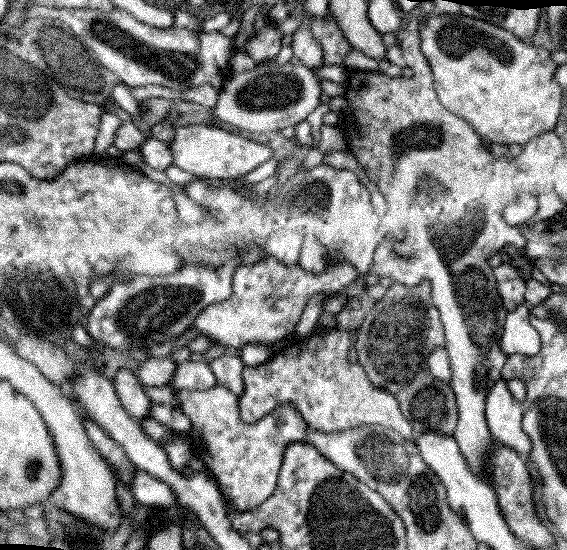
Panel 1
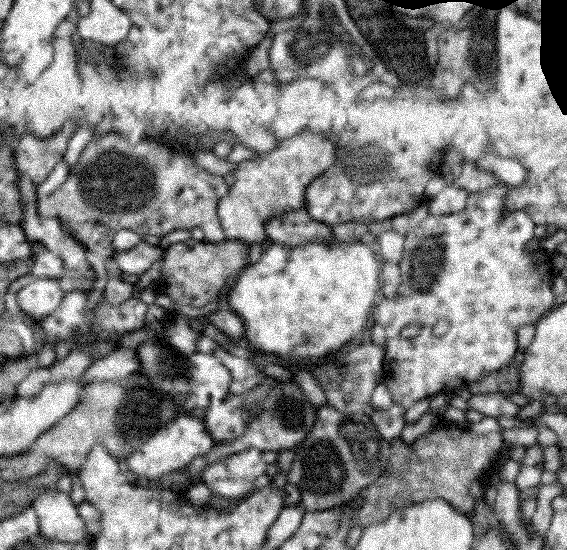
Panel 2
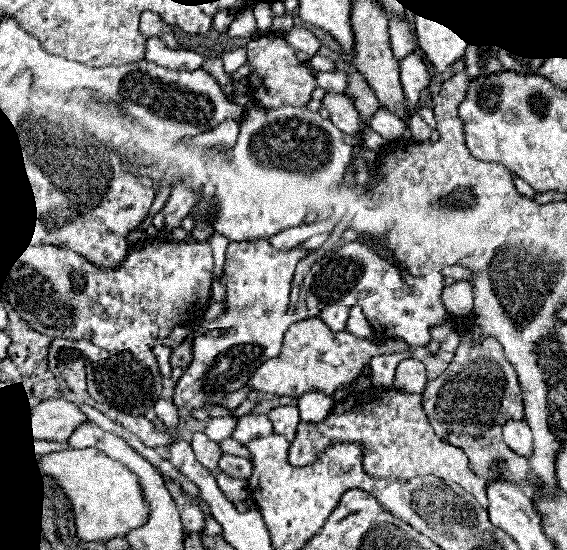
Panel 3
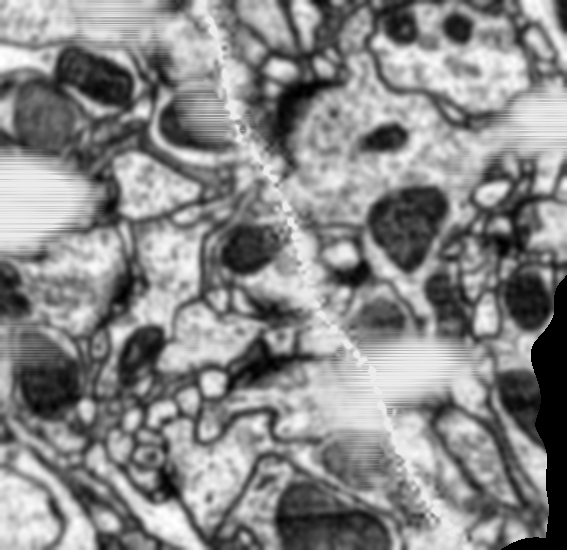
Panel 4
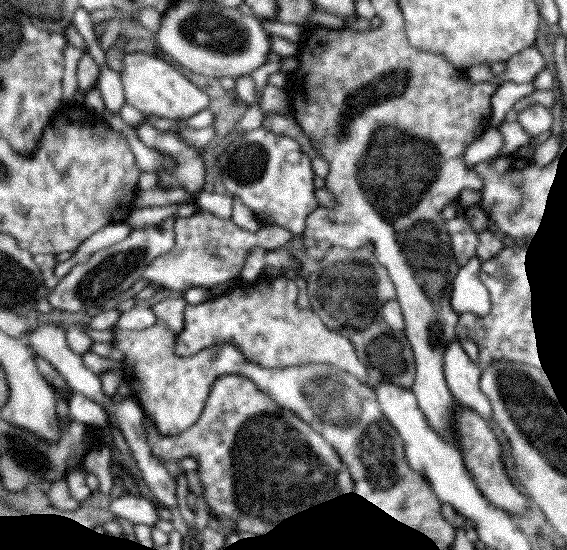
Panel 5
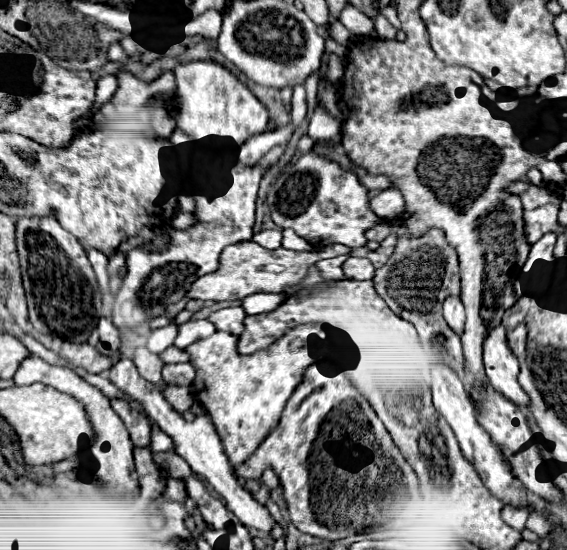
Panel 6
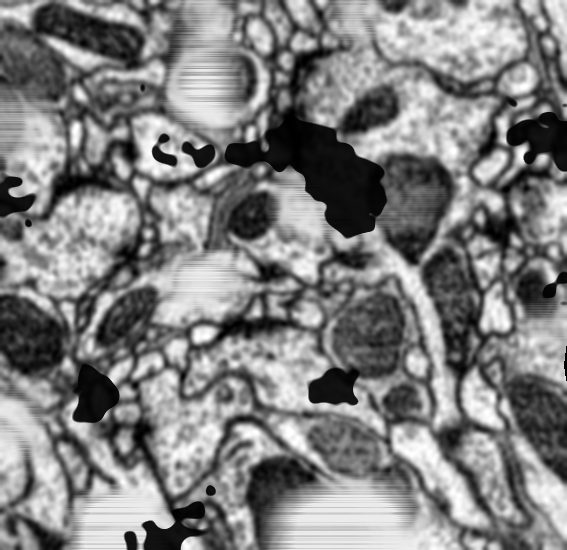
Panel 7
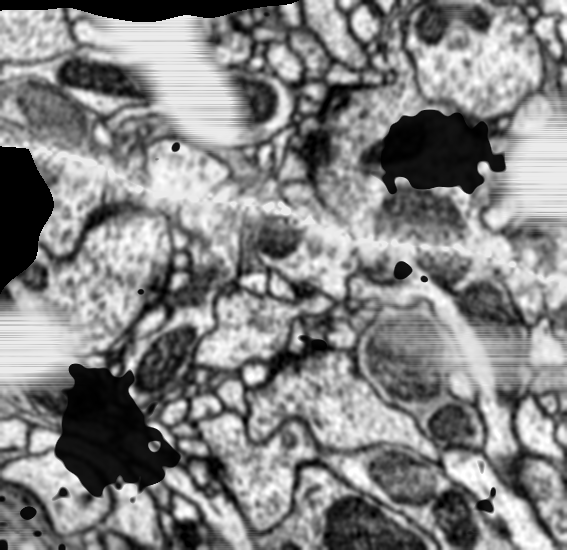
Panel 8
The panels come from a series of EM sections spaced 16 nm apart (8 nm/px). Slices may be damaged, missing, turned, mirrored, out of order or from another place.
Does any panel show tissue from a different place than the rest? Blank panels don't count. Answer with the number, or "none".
2

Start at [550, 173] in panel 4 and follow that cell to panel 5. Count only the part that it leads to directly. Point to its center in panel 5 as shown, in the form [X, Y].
[537, 121]

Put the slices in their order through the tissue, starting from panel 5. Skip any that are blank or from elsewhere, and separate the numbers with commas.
5, 1, 8, 7, 6, 3, 4

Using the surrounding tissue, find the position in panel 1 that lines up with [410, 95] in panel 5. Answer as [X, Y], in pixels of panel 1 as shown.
[444, 151]

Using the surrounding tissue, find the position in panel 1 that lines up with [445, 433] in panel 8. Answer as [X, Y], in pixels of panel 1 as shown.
[422, 415]

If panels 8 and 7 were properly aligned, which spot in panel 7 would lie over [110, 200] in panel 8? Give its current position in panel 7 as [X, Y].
[76, 170]

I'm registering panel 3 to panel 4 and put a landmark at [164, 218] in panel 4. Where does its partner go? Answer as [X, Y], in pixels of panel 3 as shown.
[262, 240]

